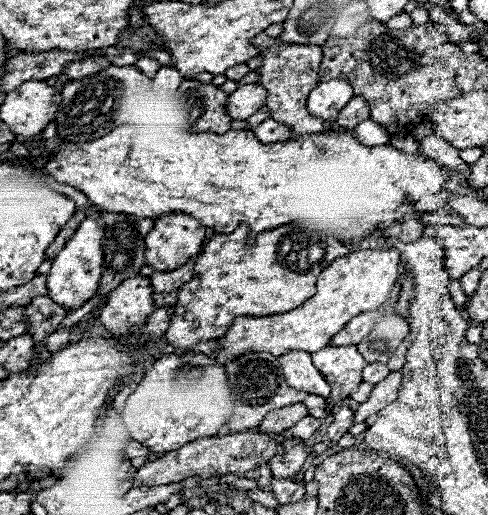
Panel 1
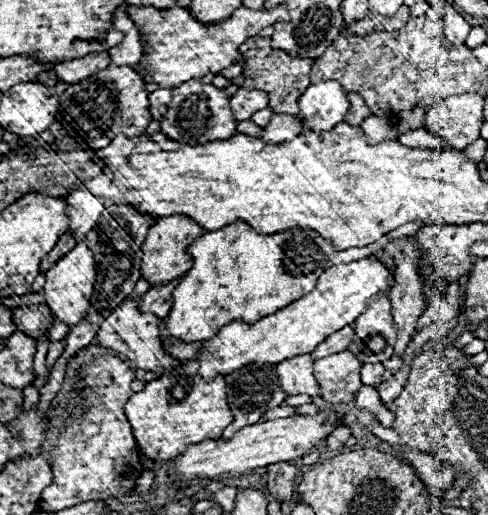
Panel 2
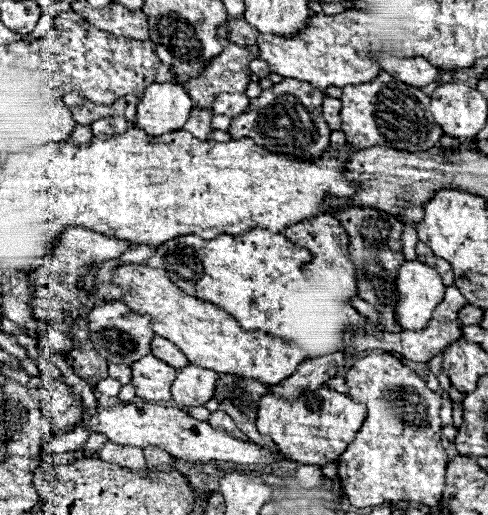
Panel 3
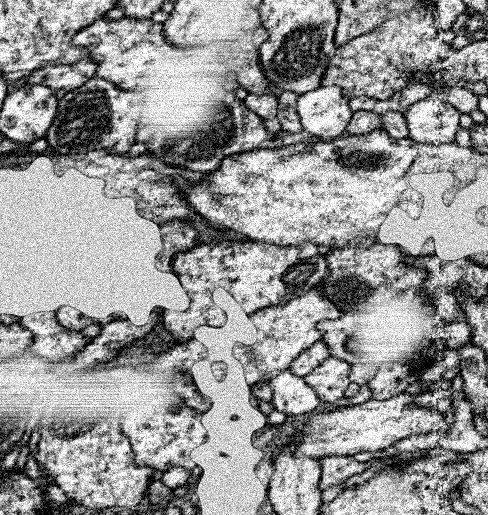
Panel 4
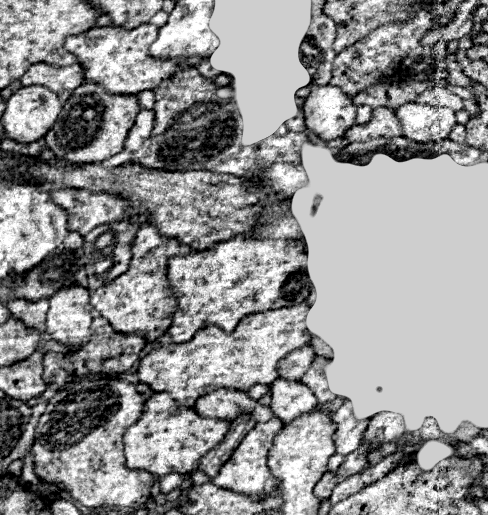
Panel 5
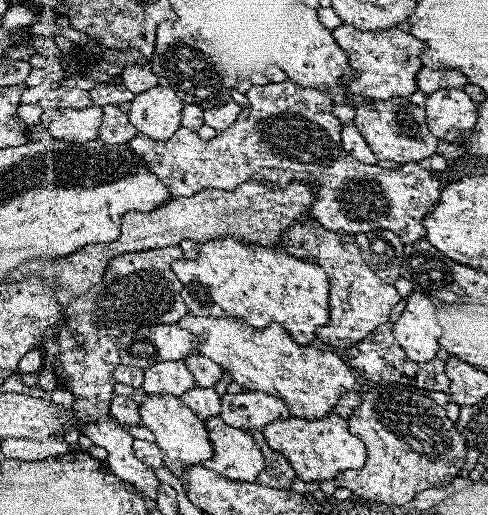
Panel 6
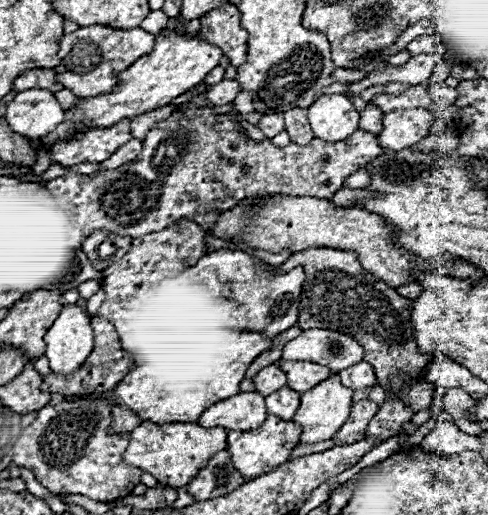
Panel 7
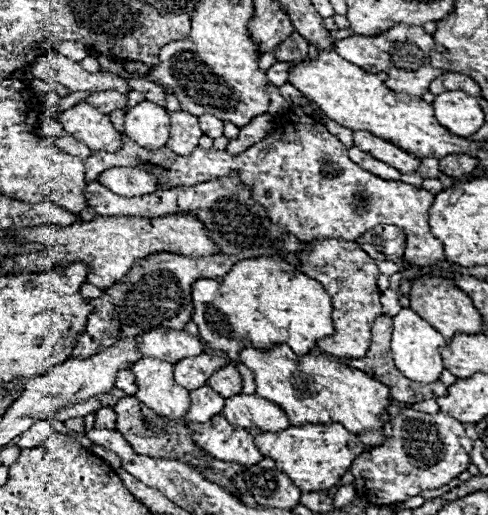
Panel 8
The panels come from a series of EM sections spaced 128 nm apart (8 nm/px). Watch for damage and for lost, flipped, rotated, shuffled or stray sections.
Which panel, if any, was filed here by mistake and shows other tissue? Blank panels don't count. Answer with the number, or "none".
none

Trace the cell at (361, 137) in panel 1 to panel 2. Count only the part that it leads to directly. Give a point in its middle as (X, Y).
(378, 129)

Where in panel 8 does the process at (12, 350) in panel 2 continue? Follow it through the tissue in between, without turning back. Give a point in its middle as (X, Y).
(469, 401)

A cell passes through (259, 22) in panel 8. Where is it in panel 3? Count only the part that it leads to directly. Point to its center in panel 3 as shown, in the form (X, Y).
(229, 73)

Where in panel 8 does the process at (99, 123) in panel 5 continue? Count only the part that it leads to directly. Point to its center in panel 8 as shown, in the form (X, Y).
(364, 142)

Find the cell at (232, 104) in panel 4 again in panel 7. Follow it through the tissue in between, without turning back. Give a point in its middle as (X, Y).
(205, 166)

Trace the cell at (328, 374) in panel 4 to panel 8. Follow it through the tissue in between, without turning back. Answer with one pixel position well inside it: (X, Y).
(191, 373)

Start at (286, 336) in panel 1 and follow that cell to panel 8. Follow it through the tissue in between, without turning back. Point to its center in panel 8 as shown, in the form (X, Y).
(311, 390)

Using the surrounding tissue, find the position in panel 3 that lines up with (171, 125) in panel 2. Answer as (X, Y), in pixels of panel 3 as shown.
(316, 125)

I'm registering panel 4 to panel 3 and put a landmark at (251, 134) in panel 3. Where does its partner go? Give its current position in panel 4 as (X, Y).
(236, 134)

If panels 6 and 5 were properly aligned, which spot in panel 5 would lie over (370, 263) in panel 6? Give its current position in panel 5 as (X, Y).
(117, 263)

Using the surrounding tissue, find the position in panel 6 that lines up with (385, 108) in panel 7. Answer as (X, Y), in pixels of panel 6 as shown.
(102, 108)

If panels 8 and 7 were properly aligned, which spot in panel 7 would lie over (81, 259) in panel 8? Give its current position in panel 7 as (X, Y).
(406, 259)

